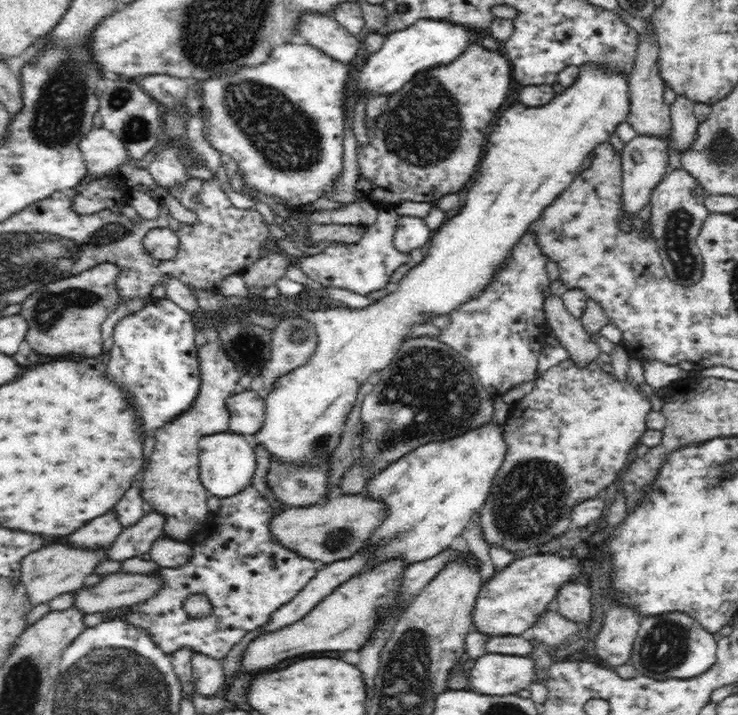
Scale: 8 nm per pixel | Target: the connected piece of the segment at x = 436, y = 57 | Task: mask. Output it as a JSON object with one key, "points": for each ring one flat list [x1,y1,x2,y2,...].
{"points":[[420,19,408,28,391,32,386,36,384,46,370,54,366,66,362,66,360,74,356,76,356,96,362,98,368,94,394,94,413,76,422,74,423,70,436,68,436,64,448,64,448,60,456,60,456,56,460,56,460,52,464,52,469,44,472,44,472,32,461,24,444,20]]}

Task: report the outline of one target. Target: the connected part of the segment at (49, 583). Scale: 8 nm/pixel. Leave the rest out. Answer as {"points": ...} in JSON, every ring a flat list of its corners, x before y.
{"points":[[62,544,43,546,40,550,31,552,21,560,20,583,27,589,27,596,33,605,48,603,60,594,78,590,84,584,84,578,92,574,95,564,106,560,106,549,92,551,78,549]]}

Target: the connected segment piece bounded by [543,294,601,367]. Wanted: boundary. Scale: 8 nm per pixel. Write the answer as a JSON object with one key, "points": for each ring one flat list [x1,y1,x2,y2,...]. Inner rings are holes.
{"points":[[561,296,545,298,543,309,548,328,558,345,563,346,577,367,596,362,601,350,596,340,584,329,581,320,572,316,564,306]]}

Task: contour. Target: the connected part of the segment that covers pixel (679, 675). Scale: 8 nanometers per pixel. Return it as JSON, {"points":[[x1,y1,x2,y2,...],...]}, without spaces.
{"points":[[670,612,642,620,632,644,630,658,637,675,653,680,691,679,712,668,712,664,716,662,716,652,716,634,708,632,691,616]]}

